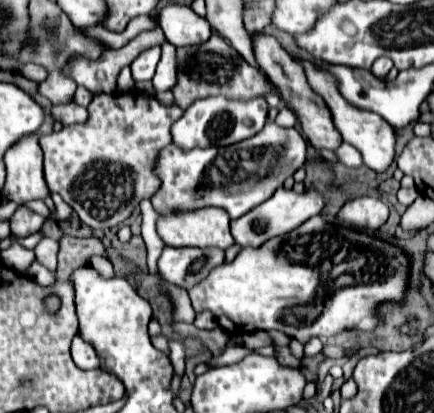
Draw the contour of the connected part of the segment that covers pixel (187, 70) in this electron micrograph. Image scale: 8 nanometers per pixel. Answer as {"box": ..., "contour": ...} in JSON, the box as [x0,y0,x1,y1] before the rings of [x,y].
{"box":[170,34,274,110],"contour":[[[212,34],[212,38],[208,38],[208,42],[200,46],[176,48],[176,64],[178,64],[178,80],[170,88],[170,92],[174,94],[174,100],[182,110],[186,110],[194,100],[208,96],[248,100],[274,92],[274,86],[272,82],[268,82],[266,74],[262,74],[254,66],[248,66],[248,62],[244,62],[240,54],[236,62],[236,50],[232,50],[232,46],[220,34]]]}

